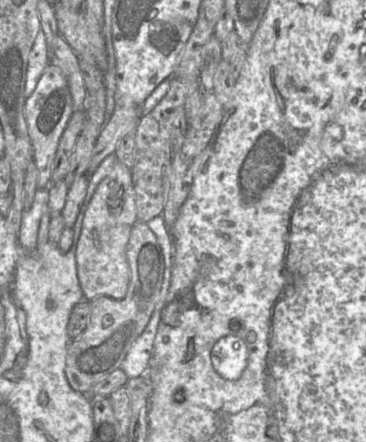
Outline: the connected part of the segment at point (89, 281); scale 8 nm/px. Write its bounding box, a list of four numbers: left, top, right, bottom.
[77,161,136,300]

